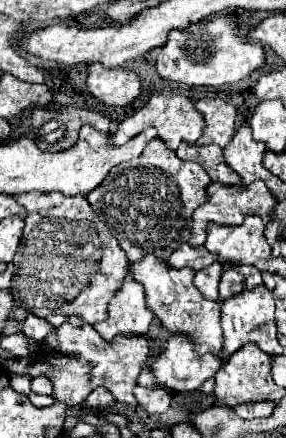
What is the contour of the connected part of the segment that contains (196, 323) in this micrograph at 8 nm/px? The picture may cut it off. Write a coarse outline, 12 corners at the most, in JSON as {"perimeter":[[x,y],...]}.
{"perimeter":[[154,254],[128,264],[148,308],[170,332],[222,350],[218,302],[194,286],[192,268]]}

